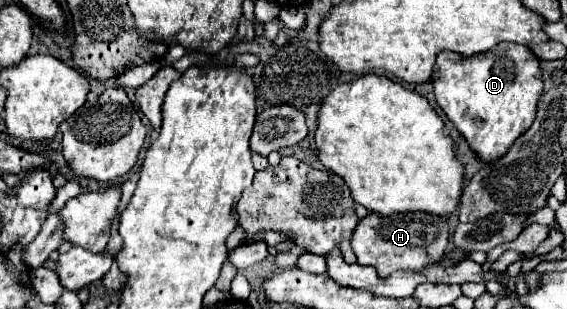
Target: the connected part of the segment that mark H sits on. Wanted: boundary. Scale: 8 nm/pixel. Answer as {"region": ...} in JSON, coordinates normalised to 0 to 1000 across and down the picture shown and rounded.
{"region":[[[651,689],[626,735],[619,799],[633,858],[654,858],[668,896],[686,896],[693,877],[739,877],[757,851],[774,851],[792,786],[788,709],[764,689],[697,689],[686,702]]]}

